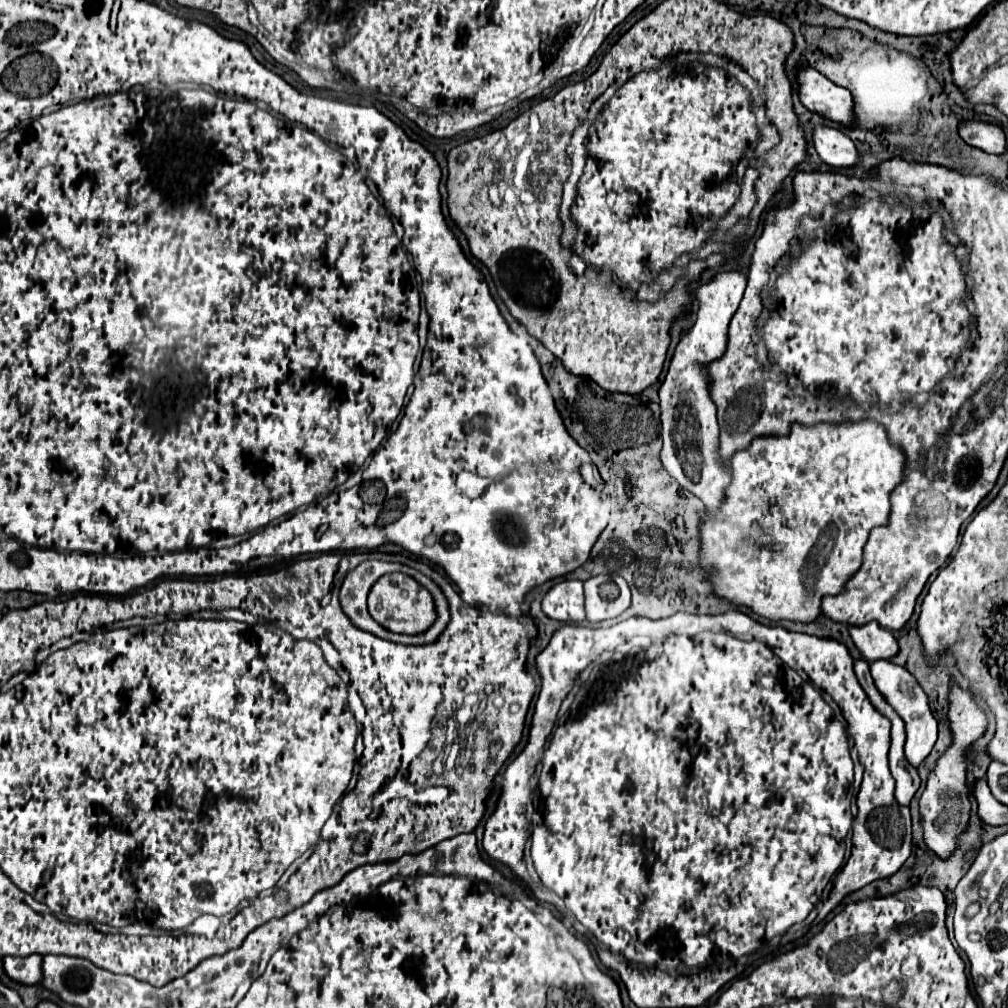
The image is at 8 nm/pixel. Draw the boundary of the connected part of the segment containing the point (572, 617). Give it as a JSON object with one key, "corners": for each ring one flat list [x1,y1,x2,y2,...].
{"corners":[[563,580,555,584,543,598,543,612,561,622,585,620,585,596,581,580]]}

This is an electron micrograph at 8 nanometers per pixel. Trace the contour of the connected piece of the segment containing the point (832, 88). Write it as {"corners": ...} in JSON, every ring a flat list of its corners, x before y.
{"corners":[[799,66,795,74,799,84,799,100,807,110,845,126,851,124,853,98,847,88,833,84,811,66]]}

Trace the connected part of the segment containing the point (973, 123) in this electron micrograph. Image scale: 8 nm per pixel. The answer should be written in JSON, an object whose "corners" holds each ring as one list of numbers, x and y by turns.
{"corners":[[969,120,959,124,959,136,989,154,1001,154,1005,150,1005,134,997,124,981,122,981,120]]}

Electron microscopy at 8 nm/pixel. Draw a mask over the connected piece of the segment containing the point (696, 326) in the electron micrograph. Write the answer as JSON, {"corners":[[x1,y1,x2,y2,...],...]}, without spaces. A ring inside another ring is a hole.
{"corners":[[737,268,733,272,719,272,711,282,695,288,693,294,697,298,697,320,693,322,691,330,681,334,669,364,669,372,659,388,663,468,685,490,695,494,711,512,717,512,725,502,725,490,731,482,731,476,717,462,719,424,715,404,709,398,709,380,705,380,703,366,717,360,725,352,727,326,743,298,745,286,747,276,741,268]]}

